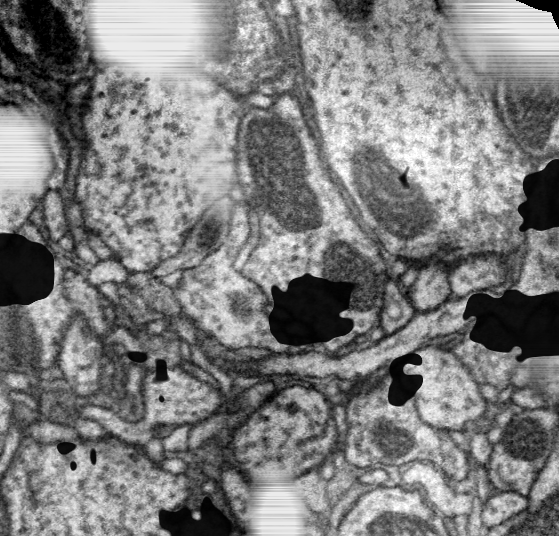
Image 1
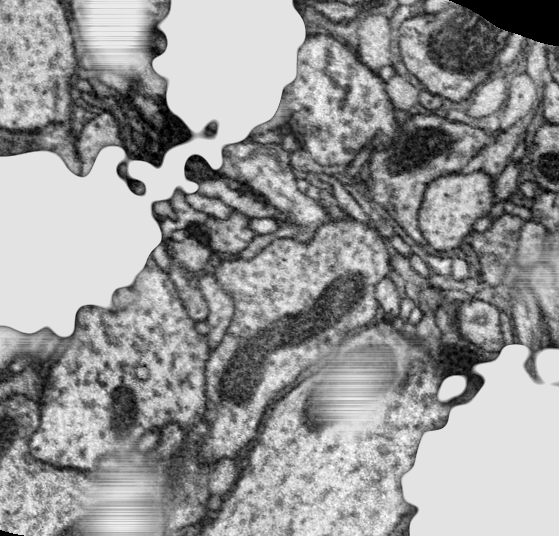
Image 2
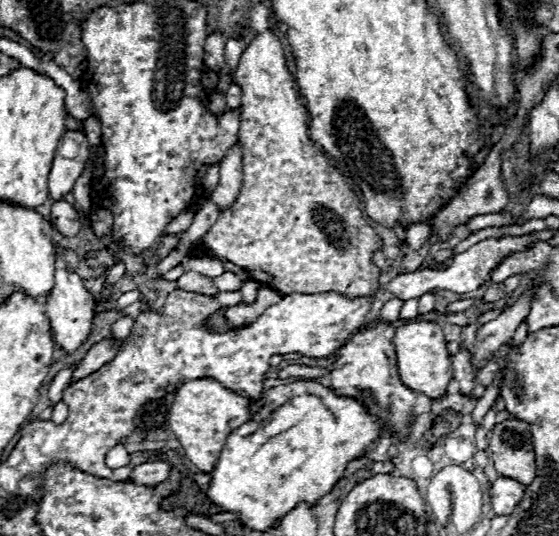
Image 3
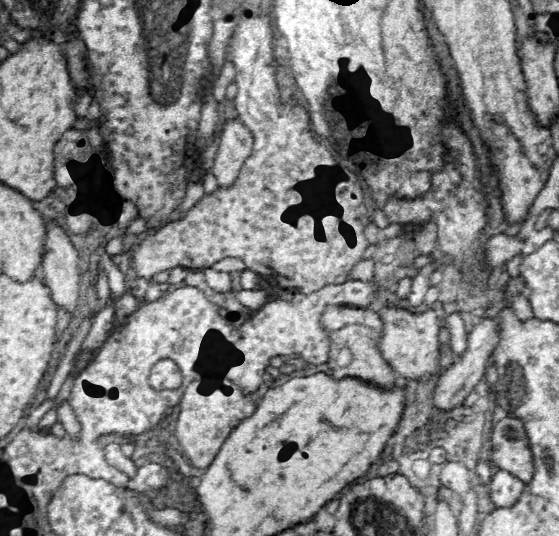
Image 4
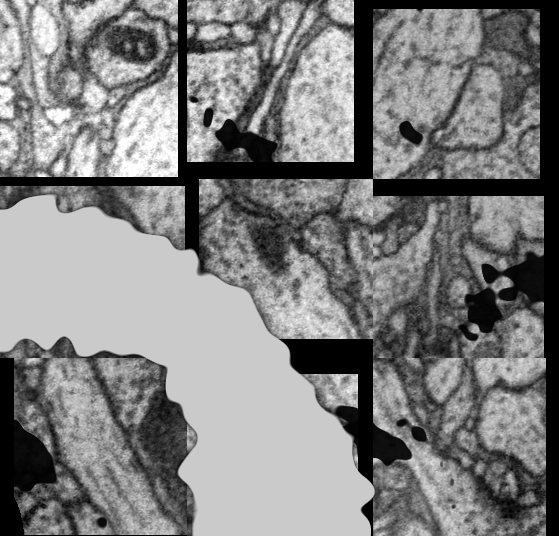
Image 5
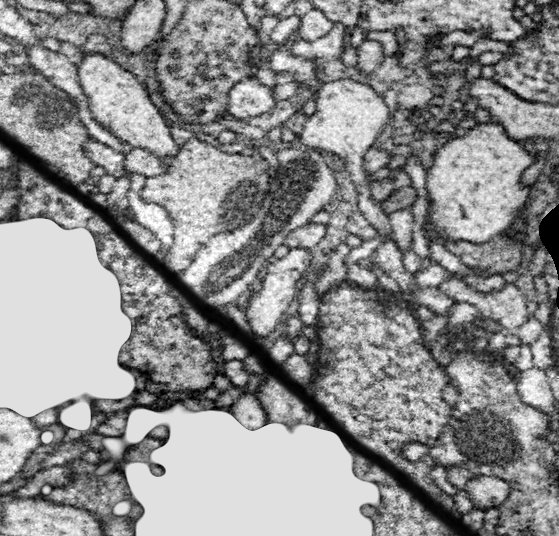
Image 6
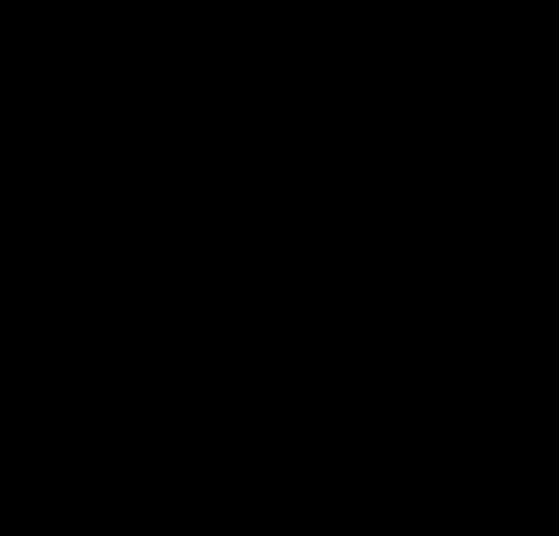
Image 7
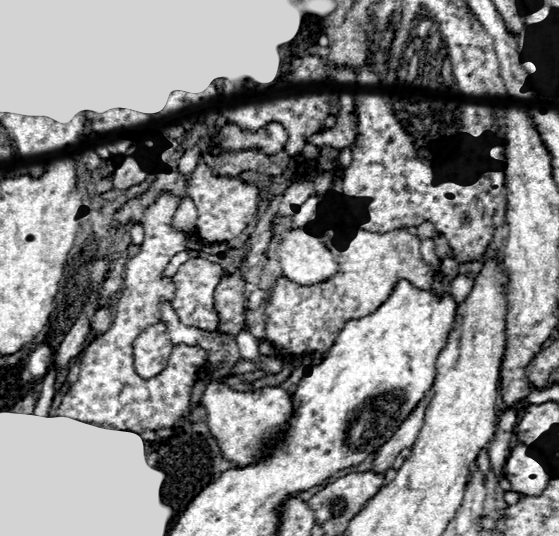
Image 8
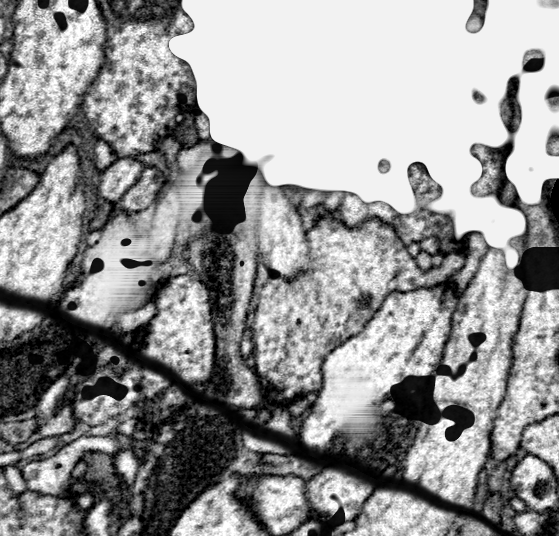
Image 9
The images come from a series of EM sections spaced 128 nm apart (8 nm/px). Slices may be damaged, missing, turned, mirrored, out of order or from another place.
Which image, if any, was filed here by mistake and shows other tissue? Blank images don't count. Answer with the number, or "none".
6

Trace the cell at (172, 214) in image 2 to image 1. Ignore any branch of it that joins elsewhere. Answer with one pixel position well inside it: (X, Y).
(220, 302)

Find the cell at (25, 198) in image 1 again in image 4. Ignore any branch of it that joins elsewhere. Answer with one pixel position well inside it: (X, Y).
(21, 113)

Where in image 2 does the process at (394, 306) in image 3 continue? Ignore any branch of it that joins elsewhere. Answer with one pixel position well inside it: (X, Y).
(349, 205)

